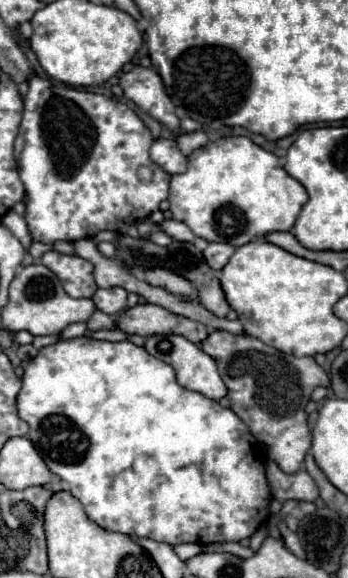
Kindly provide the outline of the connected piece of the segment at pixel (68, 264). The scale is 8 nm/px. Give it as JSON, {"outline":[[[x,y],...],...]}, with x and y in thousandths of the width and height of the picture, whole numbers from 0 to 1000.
{"outline":[[[141,434],[118,445],[118,455],[135,458],[170,479],[170,486],[181,486],[181,500],[204,514],[261,514],[279,503],[267,458],[250,448]]]}

